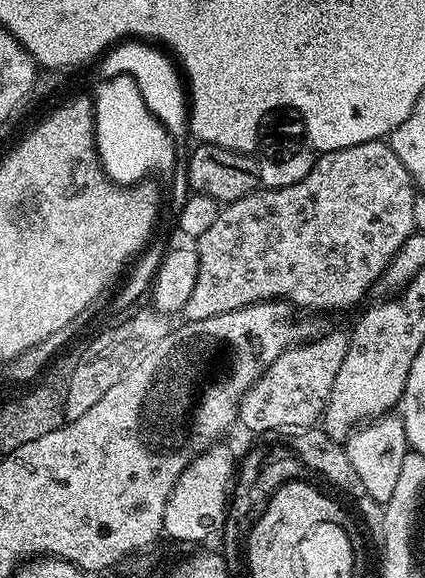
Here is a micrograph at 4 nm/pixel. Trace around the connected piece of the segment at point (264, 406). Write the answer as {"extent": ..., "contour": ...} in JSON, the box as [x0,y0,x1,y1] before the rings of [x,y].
{"extent":[238,332,348,432],"contour":[[[330,332],[319,335],[313,342],[298,345],[297,348],[289,348],[287,352],[280,354],[272,366],[264,370],[264,374],[244,394],[244,398],[238,407],[238,424],[246,427],[250,432],[278,432],[281,428],[301,430],[313,428],[323,419],[326,411],[326,403],[332,394],[332,382],[336,382],[336,370],[344,362],[344,354],[348,336],[343,332]]]}

